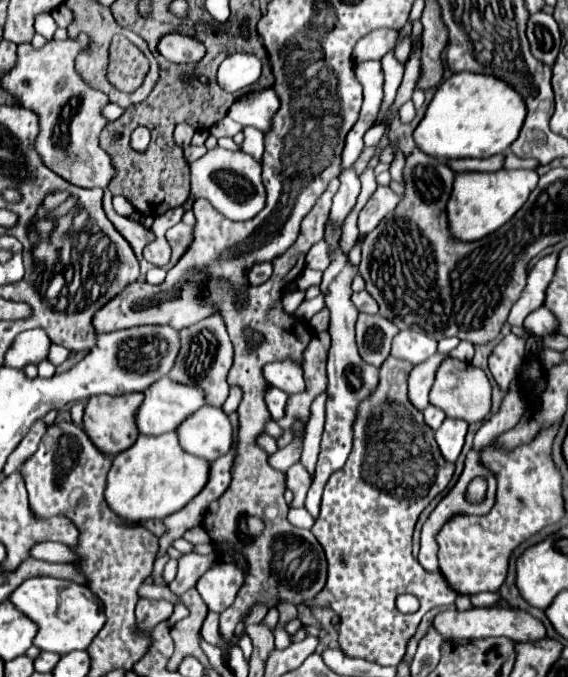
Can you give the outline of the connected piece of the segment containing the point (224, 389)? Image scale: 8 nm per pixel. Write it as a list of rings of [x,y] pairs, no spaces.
[[[208,316],[206,320],[200,320],[184,330],[180,330],[182,348],[178,350],[178,360],[174,362],[174,368],[170,370],[170,380],[178,380],[178,384],[194,384],[206,392],[206,404],[220,408],[224,400],[228,398],[228,384],[226,374],[232,366],[232,342],[228,338],[228,332],[224,328],[224,322],[220,316]]]

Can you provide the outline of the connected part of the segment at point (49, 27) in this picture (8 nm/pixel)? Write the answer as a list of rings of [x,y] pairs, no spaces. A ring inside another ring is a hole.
[[[50,13],[37,16],[34,27],[36,33],[42,35],[46,40],[52,40],[52,36],[54,36],[54,32],[58,28]]]

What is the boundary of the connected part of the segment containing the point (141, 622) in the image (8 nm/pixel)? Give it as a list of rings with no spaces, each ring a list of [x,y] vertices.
[[[140,598],[138,604],[136,604],[138,626],[142,630],[150,630],[156,624],[168,620],[172,616],[172,610],[174,610],[174,606],[164,602],[164,600],[146,600],[146,598]]]

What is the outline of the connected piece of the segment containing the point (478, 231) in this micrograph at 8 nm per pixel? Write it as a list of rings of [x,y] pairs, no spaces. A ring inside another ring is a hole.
[[[498,170],[498,172],[462,172],[456,174],[454,188],[446,206],[448,228],[454,240],[474,242],[504,226],[528,200],[538,184],[536,170]]]

